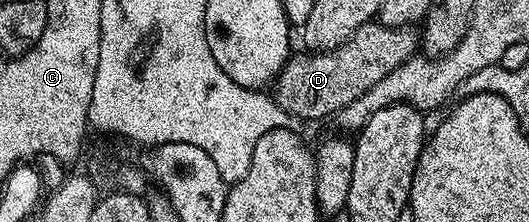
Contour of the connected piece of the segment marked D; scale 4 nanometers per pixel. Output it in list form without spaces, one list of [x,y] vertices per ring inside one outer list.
[[[378,21],[366,23],[353,33],[353,37],[349,37],[349,41],[337,45],[337,49],[302,53],[303,55],[292,54],[287,64],[281,69],[279,78],[273,84],[274,101],[285,113],[304,121],[323,119],[326,115],[338,116],[339,111],[345,109],[345,105],[353,105],[353,101],[357,101],[357,97],[361,97],[366,91],[373,89],[373,85],[377,85],[377,81],[389,77],[389,73],[393,73],[393,69],[397,69],[397,65],[409,61],[412,55],[420,50],[420,47],[421,35],[418,30],[411,27],[386,27]]]

